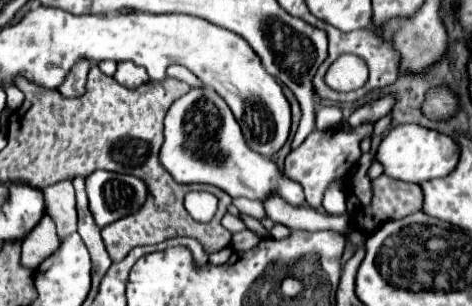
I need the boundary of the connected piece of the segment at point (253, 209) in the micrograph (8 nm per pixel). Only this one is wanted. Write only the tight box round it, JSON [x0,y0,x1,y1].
[233,199,267,221]

